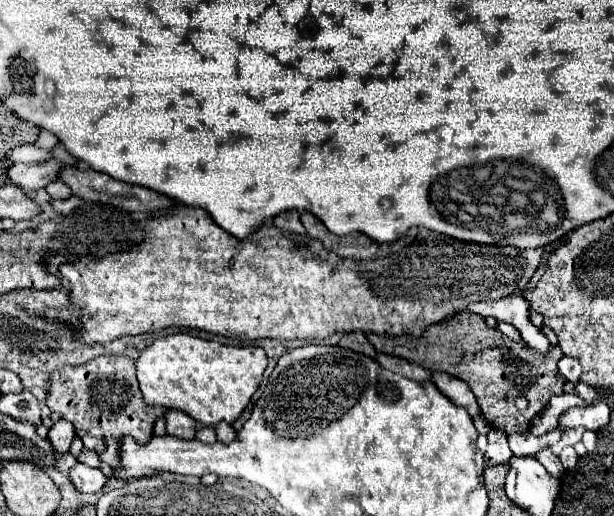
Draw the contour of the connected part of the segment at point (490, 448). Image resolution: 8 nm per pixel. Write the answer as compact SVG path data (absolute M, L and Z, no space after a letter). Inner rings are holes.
M491 429L489 435L489 445L487 445L487 451L485 451L484 459L487 465L497 465L497 463L507 463L509 457L513 455L509 445L507 445L507 435L499 429Z

